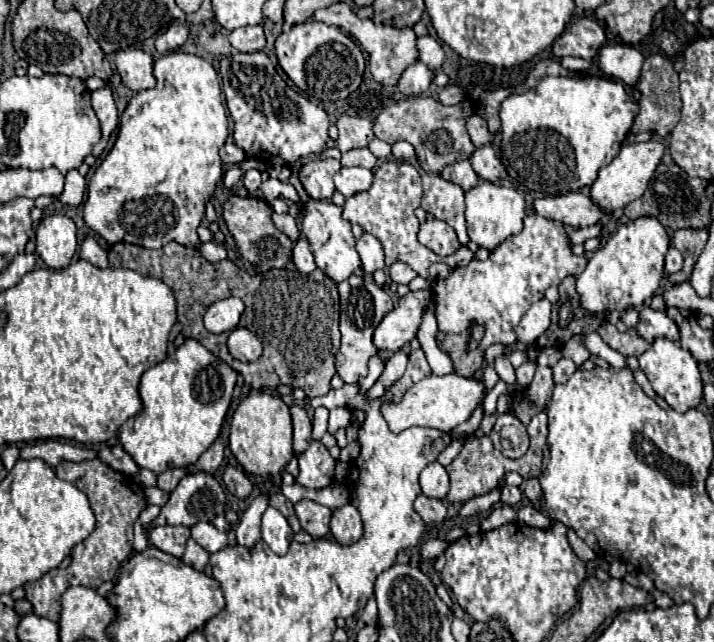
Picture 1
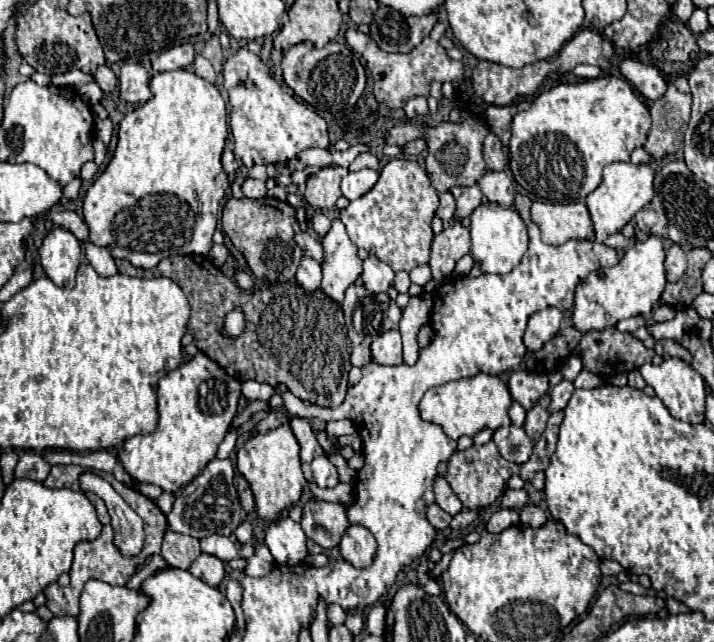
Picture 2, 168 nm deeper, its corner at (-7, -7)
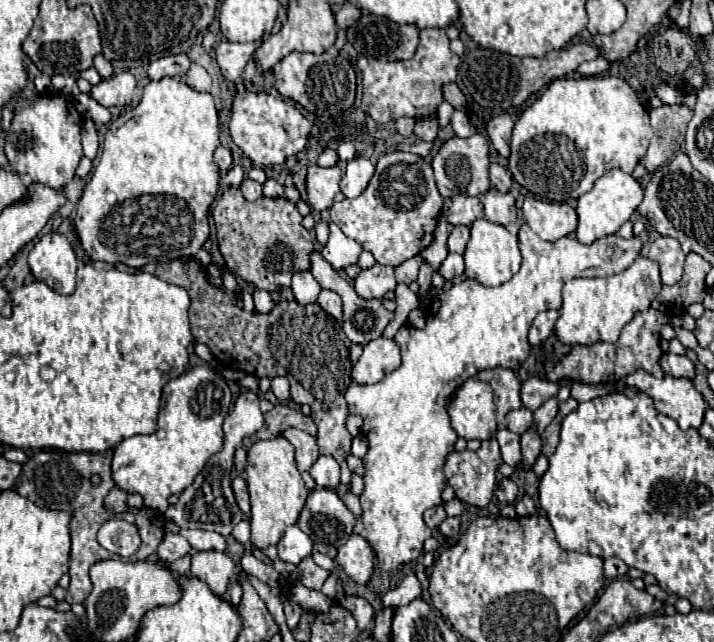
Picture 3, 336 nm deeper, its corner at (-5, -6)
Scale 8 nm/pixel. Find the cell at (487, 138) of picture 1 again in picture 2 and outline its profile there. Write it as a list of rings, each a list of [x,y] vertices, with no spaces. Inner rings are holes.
[[[489,132],[483,142],[483,156],[485,156],[489,170],[503,170],[505,168],[505,154],[501,148],[503,148],[501,140],[493,132]]]

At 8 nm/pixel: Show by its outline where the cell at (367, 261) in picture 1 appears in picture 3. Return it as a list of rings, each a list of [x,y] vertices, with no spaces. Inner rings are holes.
[[[375,265],[371,269],[361,271],[361,275],[353,281],[353,287],[359,297],[363,299],[383,299],[385,293],[395,289],[395,275],[393,267]]]

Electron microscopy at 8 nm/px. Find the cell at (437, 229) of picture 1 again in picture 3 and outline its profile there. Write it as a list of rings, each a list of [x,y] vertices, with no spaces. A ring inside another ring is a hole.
[[[457,225],[451,235],[449,235],[449,251],[451,253],[463,253],[469,241],[469,227],[467,225]]]

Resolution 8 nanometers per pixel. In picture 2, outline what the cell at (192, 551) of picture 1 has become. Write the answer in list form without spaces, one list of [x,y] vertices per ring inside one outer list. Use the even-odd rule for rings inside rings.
[[[201,554],[189,568],[189,572],[193,576],[197,576],[199,580],[207,582],[209,586],[219,586],[219,582],[225,578],[225,564],[211,556],[211,554]]]

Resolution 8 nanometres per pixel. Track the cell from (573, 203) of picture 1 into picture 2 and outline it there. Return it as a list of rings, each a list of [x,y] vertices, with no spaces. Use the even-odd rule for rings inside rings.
[[[533,202],[531,218],[541,228],[541,236],[547,244],[559,246],[571,238],[593,240],[593,222],[585,204],[551,204]]]

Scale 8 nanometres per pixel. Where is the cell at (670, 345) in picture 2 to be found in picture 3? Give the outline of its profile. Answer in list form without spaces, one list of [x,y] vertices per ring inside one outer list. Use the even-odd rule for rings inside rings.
[[[665,353],[661,357],[661,367],[665,371],[665,375],[671,375],[671,377],[685,377],[685,379],[691,379],[695,377],[695,367],[693,363],[685,357],[685,355],[673,355],[673,353]]]

